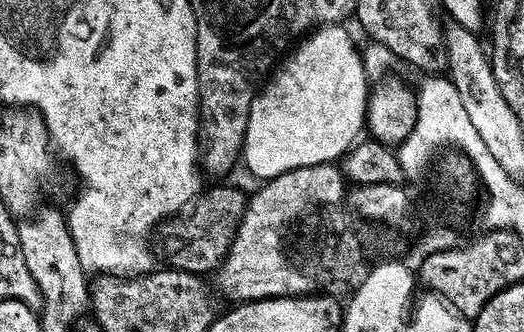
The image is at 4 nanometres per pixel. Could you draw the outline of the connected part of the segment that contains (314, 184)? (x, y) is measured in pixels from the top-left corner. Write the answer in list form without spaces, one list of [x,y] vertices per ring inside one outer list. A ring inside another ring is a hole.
[[[336,163],[298,167],[294,171],[267,178],[261,185],[264,186],[256,194],[253,192],[249,196],[234,243],[214,277],[215,288],[227,300],[229,297],[232,303],[283,297],[291,290],[288,288],[295,281],[297,294],[311,294],[313,278],[307,272],[296,277],[296,269],[292,266],[291,259],[284,254],[284,228],[287,227],[288,220],[295,215],[296,209],[307,214],[317,207],[328,207],[324,205],[340,205],[346,194],[346,180],[341,166]]]

